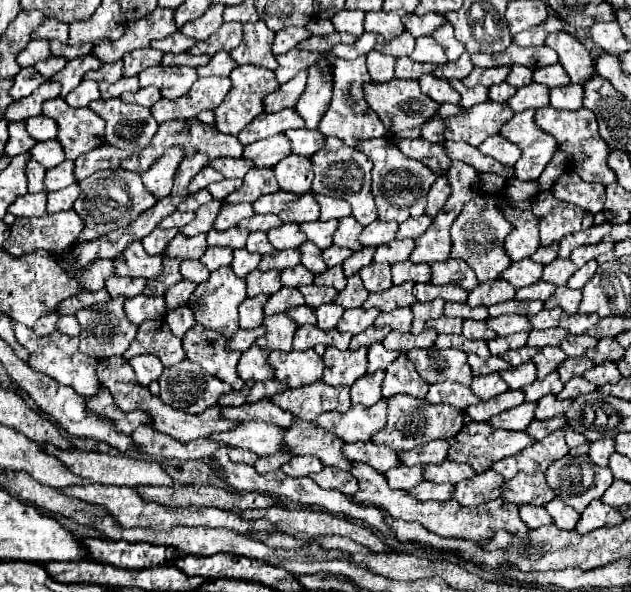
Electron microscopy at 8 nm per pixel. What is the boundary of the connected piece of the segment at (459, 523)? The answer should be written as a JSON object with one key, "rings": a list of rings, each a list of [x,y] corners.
{"rings":[[[356,462],[354,468],[350,470],[352,476],[358,480],[358,492],[354,494],[354,502],[370,504],[370,506],[380,506],[384,508],[392,518],[404,520],[404,522],[420,522],[426,526],[430,532],[442,536],[442,538],[462,538],[462,540],[474,540],[476,544],[490,540],[498,530],[506,530],[512,536],[526,536],[530,530],[524,526],[524,522],[518,516],[518,506],[510,504],[502,498],[496,498],[492,502],[480,504],[480,506],[460,506],[456,500],[448,502],[420,502],[414,500],[408,492],[398,492],[392,490],[386,484],[386,476],[382,472],[374,472],[368,464]]]}

